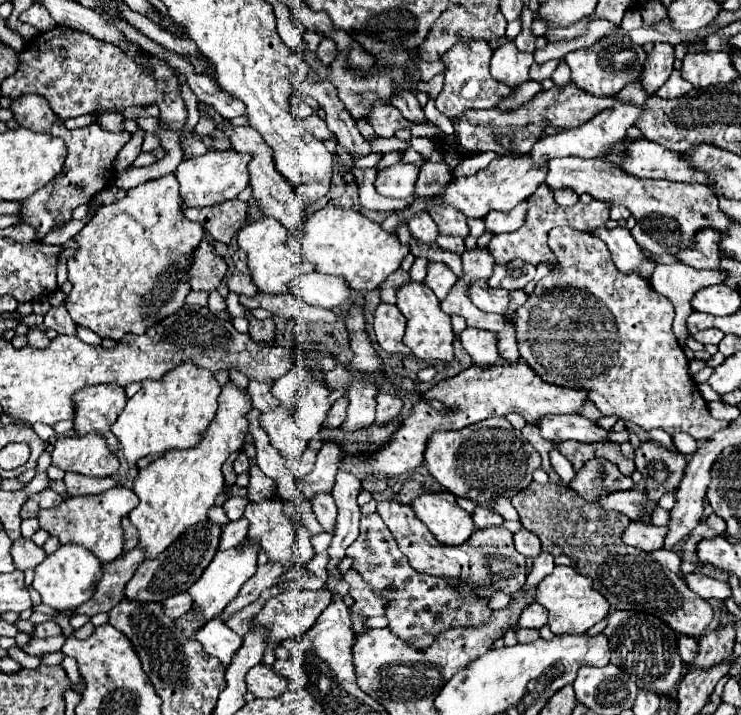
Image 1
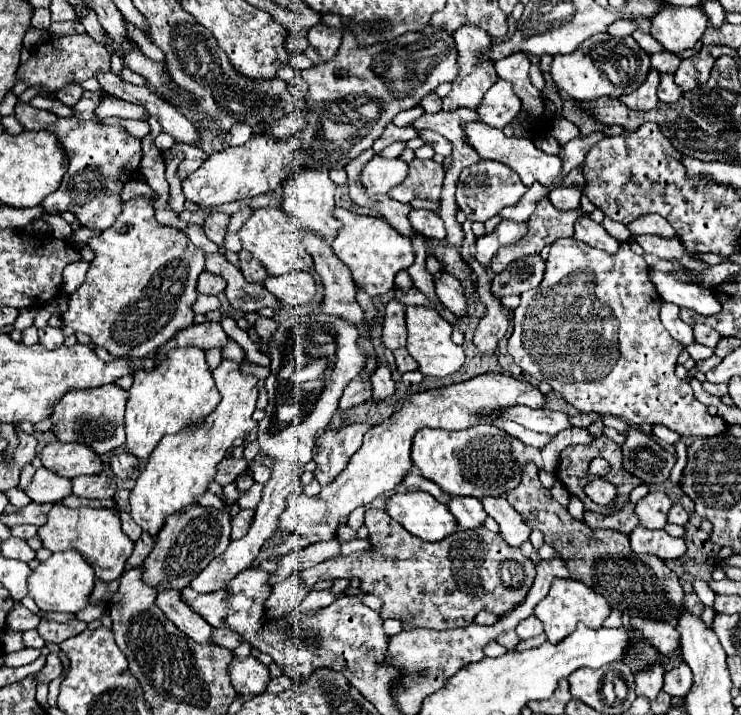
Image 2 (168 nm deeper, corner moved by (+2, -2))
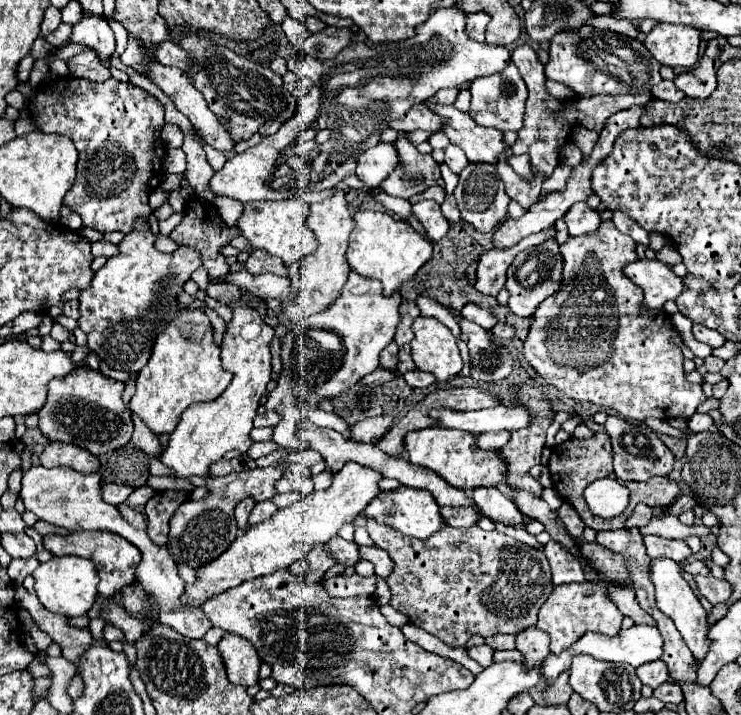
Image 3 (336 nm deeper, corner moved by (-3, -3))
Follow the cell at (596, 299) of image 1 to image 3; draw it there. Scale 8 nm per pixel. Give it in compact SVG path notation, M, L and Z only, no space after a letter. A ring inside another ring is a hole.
M602 221L598 231L590 235L568 237L560 249L564 257L564 283L556 295L548 297L536 309L532 329L524 341L524 357L544 381L568 397L614 409L628 421L644 421L646 417L692 417L696 407L704 403L704 393L702 385L692 385L684 379L682 351L668 341L674 335L674 327L664 311L642 311L642 291L622 273L624 265L638 259L634 245L634 239L622 235L612 221Z

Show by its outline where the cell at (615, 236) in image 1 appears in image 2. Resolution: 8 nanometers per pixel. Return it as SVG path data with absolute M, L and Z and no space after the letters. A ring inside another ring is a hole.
M589 216L577 220L575 224L575 238L589 244L591 248L597 248L597 250L603 250L607 254L617 254L617 250L621 248L621 240L613 238L607 234L607 230L593 222Z

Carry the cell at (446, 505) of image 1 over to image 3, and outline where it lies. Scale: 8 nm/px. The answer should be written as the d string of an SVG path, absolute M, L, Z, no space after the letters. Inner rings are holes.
M400 485L394 491L380 491L372 501L370 507L366 507L366 511L362 513L368 519L374 519L378 523L384 523L404 535L416 537L416 539L426 539L430 535L434 535L436 531L440 531L444 525L442 515L440 515L440 507L434 503L434 497L428 491L418 491L414 487L406 487Z

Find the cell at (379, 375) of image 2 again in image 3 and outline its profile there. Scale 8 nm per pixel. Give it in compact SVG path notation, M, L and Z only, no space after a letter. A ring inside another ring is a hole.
M392 341L380 355L380 365L390 369L390 371L396 371L396 363L398 363L398 345Z

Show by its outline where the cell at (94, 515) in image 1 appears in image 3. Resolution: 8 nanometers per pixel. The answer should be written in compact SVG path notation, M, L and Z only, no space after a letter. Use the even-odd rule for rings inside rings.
M80 531L80 533L72 533L68 537L60 537L60 535L46 535L44 537L44 549L48 549L54 555L78 555L78 557L86 557L94 563L100 583L98 583L98 595L104 599L114 597L124 585L130 585L136 577L136 567L142 559L140 551L128 543L126 539L122 539L120 535L114 535L110 531Z

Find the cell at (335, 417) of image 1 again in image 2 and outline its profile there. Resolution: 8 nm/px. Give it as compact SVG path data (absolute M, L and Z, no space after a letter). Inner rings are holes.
M359 376L345 388L345 392L343 392L343 396L341 396L339 400L338 407L341 410L349 410L349 408L353 408L353 406L357 406L357 404L363 404L363 400L367 400L367 398L371 398L371 384L367 384L367 382L359 382Z

